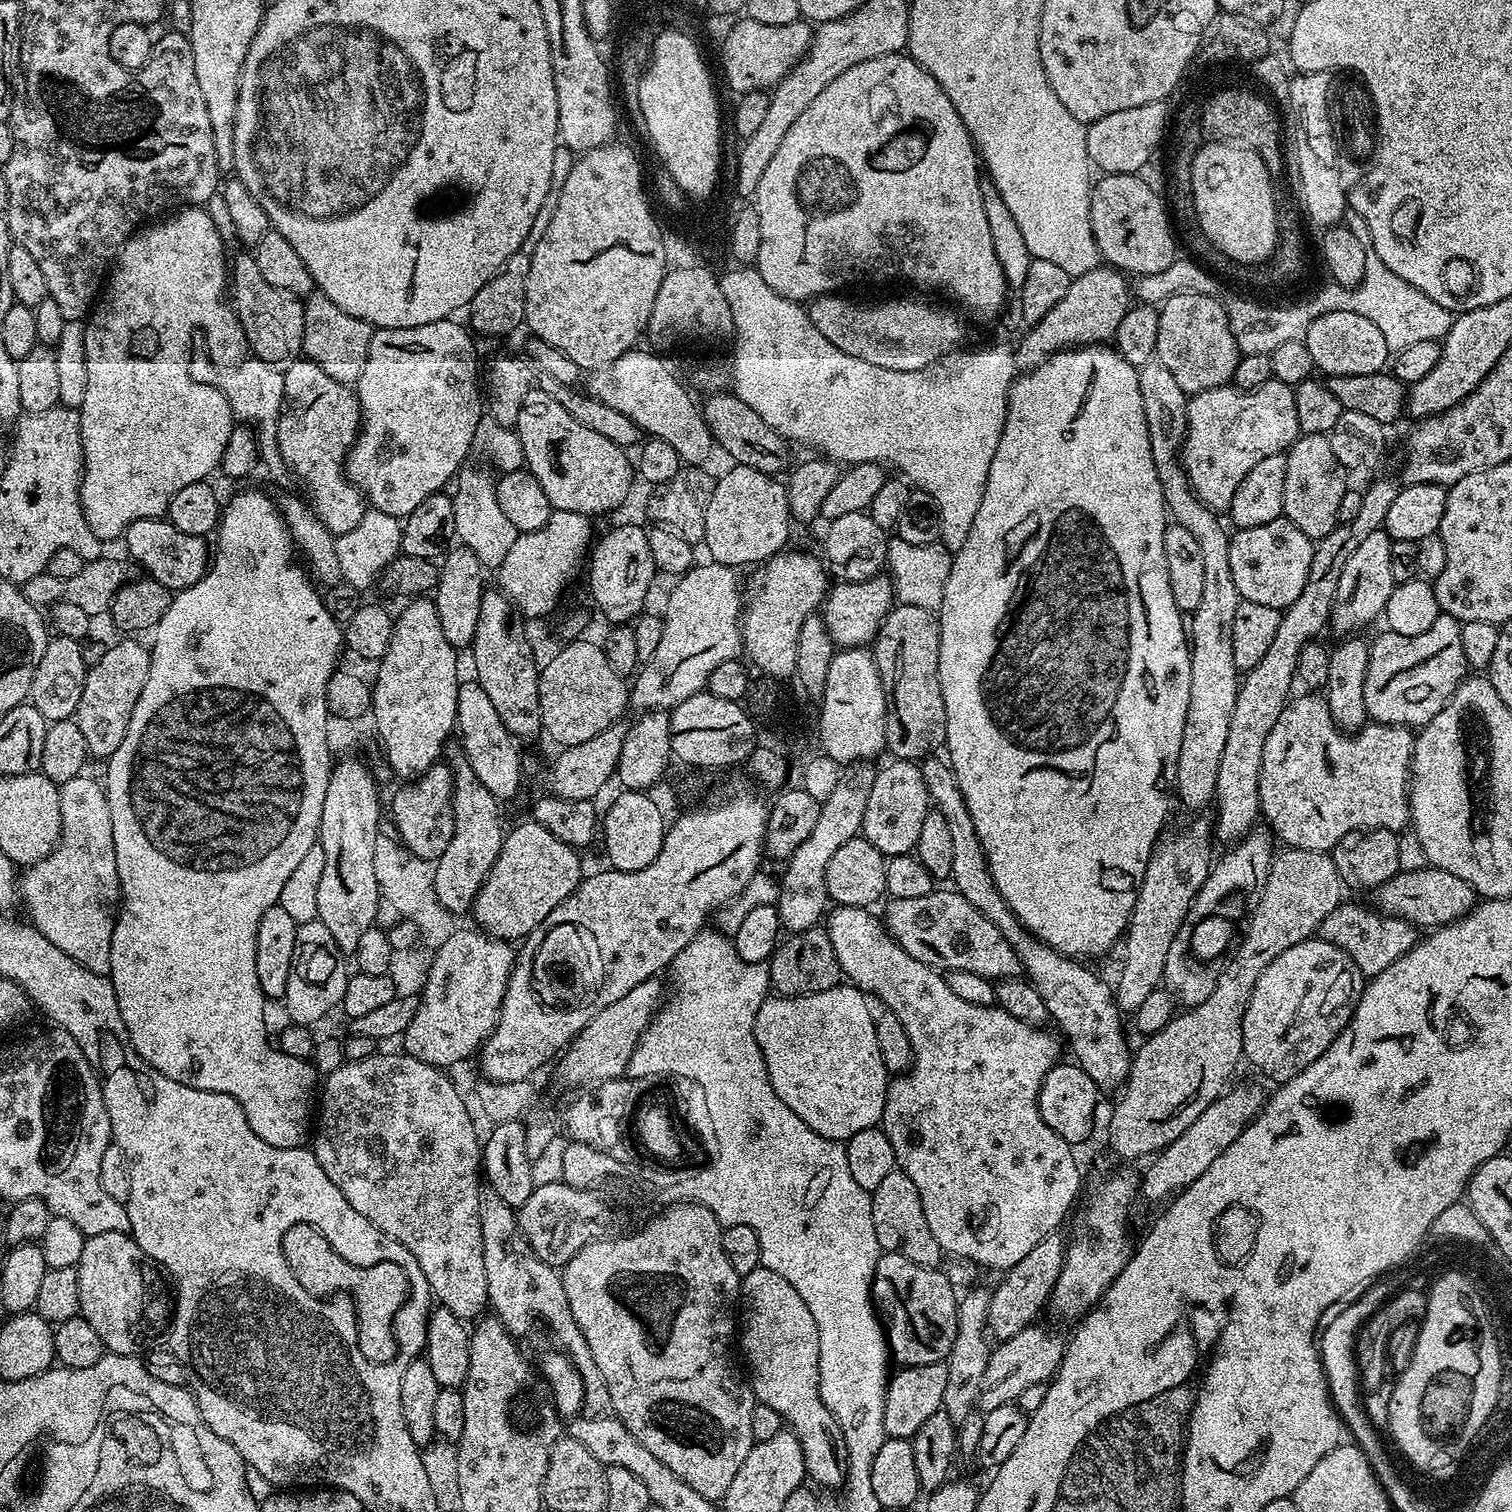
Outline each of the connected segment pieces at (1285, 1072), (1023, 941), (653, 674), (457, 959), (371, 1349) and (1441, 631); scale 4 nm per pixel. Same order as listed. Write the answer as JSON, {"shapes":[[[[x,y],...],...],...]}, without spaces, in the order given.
{"shapes":[[[[1309,938],[1282,950],[1254,982],[1254,994],[1242,1018],[1243,1059],[1275,1082],[1302,1074],[1348,1025],[1365,983],[1348,955],[1325,940]]],[[[936,754],[925,756],[919,761],[919,765],[931,807],[946,818],[947,828],[951,833],[954,854],[950,880],[951,883],[956,883],[953,884],[955,891],[959,892],[962,898],[966,898],[966,902],[970,902],[974,910],[990,918],[990,922],[994,922],[994,926],[998,926],[998,930],[1002,932],[1002,938],[1010,942],[1010,946],[1018,954],[1027,982],[1035,986],[1042,1002],[1046,1002],[1049,1017],[1054,1024],[1056,1020],[1055,1027],[1062,1036],[1064,1031],[1063,1039],[1066,1041],[1067,1051],[1068,1048],[1072,1051],[1071,1059],[1079,1064],[1082,1070],[1086,1070],[1086,1074],[1090,1074],[1101,1093],[1115,1093],[1128,1079],[1134,1052],[1131,1047],[1128,1049],[1124,1024],[1120,1021],[1122,1013],[1116,1004],[1113,989],[1102,977],[1095,976],[1088,968],[1083,968],[1079,959],[1064,956],[1048,944],[1043,944],[1020,923],[1002,898],[998,886],[994,884],[986,854],[982,850],[982,842],[978,838],[978,830],[974,830],[974,818],[970,818],[970,810],[962,798],[962,790],[958,786],[958,778],[952,765]]],[[[705,562],[706,564],[697,563],[695,566],[688,569],[683,576],[675,581],[676,584],[672,588],[672,593],[668,596],[668,605],[662,611],[662,619],[664,625],[662,626],[662,642],[658,642],[658,650],[654,650],[654,654],[649,660],[643,661],[642,667],[635,673],[634,681],[630,688],[630,704],[636,710],[671,710],[678,707],[682,702],[686,702],[686,698],[690,698],[694,694],[705,691],[708,686],[708,679],[710,674],[714,674],[714,669],[717,666],[722,666],[722,662],[730,662],[737,659],[741,655],[741,615],[742,615],[742,588],[740,592],[740,580],[736,577],[738,574],[735,567],[728,567],[726,565],[715,564],[713,562]]],[[[475,927],[463,928],[452,932],[450,938],[446,938],[446,942],[442,942],[442,946],[435,949],[428,966],[428,981],[418,997],[416,1013],[402,1037],[403,1051],[407,1055],[433,1064],[441,1070],[448,1070],[451,1064],[460,1064],[467,1056],[475,1057],[479,1053],[500,1016],[502,998],[506,994],[506,986],[510,982],[512,966],[517,957],[509,941],[499,940]]],[[[299,1222],[286,1230],[282,1238],[282,1254],[286,1258],[290,1274],[294,1274],[298,1282],[302,1282],[306,1291],[328,1294],[339,1290],[352,1297],[352,1301],[356,1303],[358,1346],[367,1360],[375,1364],[385,1364],[395,1358],[397,1346],[394,1318],[409,1295],[407,1275],[401,1266],[394,1262],[378,1262],[369,1268],[357,1268],[347,1264],[332,1251],[330,1242],[314,1226]]],[[[1441,615],[1423,634],[1394,634],[1384,630],[1375,641],[1371,641],[1368,653],[1370,662],[1366,666],[1366,710],[1369,721],[1378,724],[1396,724],[1399,728],[1419,730],[1446,706],[1446,702],[1458,690],[1460,681],[1469,675],[1466,654],[1462,654],[1461,621],[1453,616]]]]}

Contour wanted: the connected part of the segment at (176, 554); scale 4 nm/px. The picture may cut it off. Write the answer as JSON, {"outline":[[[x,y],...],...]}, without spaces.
{"outline":[[[142,518],[134,522],[122,537],[122,544],[128,547],[128,552],[145,568],[147,575],[157,580],[172,593],[178,593],[183,588],[194,586],[208,572],[210,563],[210,544],[203,536],[182,534],[166,518]]]}

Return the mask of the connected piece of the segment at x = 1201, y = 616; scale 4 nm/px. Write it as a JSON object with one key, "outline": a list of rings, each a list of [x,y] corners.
{"outline":[[[1153,362],[1142,366],[1138,370],[1138,390],[1142,393],[1142,414],[1146,414],[1146,426],[1150,434],[1150,454],[1154,454],[1154,470],[1158,474],[1158,478],[1162,482],[1162,490],[1164,491],[1164,503],[1167,511],[1170,513],[1171,519],[1175,523],[1181,524],[1186,530],[1190,530],[1190,535],[1198,541],[1198,546],[1202,553],[1203,559],[1203,593],[1202,599],[1198,601],[1198,610],[1191,613],[1190,616],[1190,702],[1186,710],[1186,722],[1182,730],[1182,746],[1178,750],[1178,766],[1176,767],[1176,783],[1174,785],[1174,796],[1180,799],[1180,804],[1184,808],[1189,808],[1192,814],[1200,814],[1204,807],[1211,805],[1216,799],[1216,783],[1218,782],[1218,766],[1222,758],[1222,749],[1226,747],[1226,733],[1230,730],[1230,714],[1234,714],[1234,702],[1236,701],[1236,690],[1238,687],[1238,670],[1234,666],[1234,646],[1232,645],[1232,627],[1234,626],[1234,613],[1237,612],[1240,605],[1240,595],[1238,594],[1238,586],[1234,586],[1234,574],[1230,570],[1230,539],[1229,533],[1224,533],[1224,528],[1220,525],[1221,517],[1212,509],[1208,508],[1196,496],[1196,492],[1192,489],[1192,483],[1188,481],[1188,475],[1184,473],[1184,462],[1182,459],[1182,449],[1184,447],[1184,439],[1188,433],[1188,402],[1190,399],[1189,393],[1182,390],[1182,386],[1178,386],[1178,382],[1174,379],[1174,374],[1170,374],[1170,370],[1166,370],[1166,366],[1162,366],[1158,362]]]}

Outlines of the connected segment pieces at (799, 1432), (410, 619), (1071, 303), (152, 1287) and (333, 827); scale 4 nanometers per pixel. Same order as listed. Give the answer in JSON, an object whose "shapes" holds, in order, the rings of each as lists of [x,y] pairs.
{"shapes":[[[[758,1267],[742,1277],[738,1348],[744,1351],[743,1363],[757,1401],[770,1406],[770,1410],[778,1410],[802,1446],[804,1471],[813,1480],[811,1483],[839,1489],[848,1477],[846,1438],[842,1438],[841,1424],[826,1410],[820,1397],[818,1326],[814,1326],[810,1306],[802,1302],[802,1294],[798,1294],[782,1274]]],[[[412,598],[407,601],[408,604],[401,610],[400,616],[395,617],[392,626],[392,637],[390,638],[390,646],[386,650],[386,654],[378,662],[380,668],[376,672],[376,682],[371,685],[372,702],[370,716],[376,719],[376,728],[374,724],[374,732],[380,735],[380,740],[384,743],[384,756],[386,764],[392,768],[393,773],[397,777],[408,776],[404,778],[415,778],[421,776],[425,770],[431,768],[433,764],[441,759],[440,751],[444,748],[444,743],[448,740],[448,735],[453,735],[456,725],[456,711],[458,710],[458,692],[462,683],[460,676],[460,668],[456,665],[457,649],[453,648],[450,642],[446,642],[446,634],[442,634],[442,622],[438,622],[438,610],[436,609],[436,601],[432,598]]],[[[1101,266],[1075,277],[1070,290],[1066,290],[1066,298],[1062,298],[1046,318],[1027,329],[1020,348],[1018,344],[1019,355],[1035,366],[1044,363],[1054,352],[1111,341],[1118,330],[1118,322],[1122,322],[1130,307],[1130,284],[1124,280],[1127,280],[1125,273],[1111,266]]],[[[111,1232],[87,1237],[75,1269],[80,1315],[90,1322],[90,1327],[98,1333],[98,1338],[102,1338],[111,1355],[140,1356],[147,1344],[165,1335],[170,1324],[169,1285],[168,1288],[164,1285],[165,1277],[129,1233]]],[[[360,760],[335,761],[322,806],[318,847],[324,851],[322,879],[318,881],[316,919],[330,930],[341,953],[355,954],[362,934],[377,923],[382,893],[374,870],[374,842],[382,819],[380,789],[373,769]]]]}

